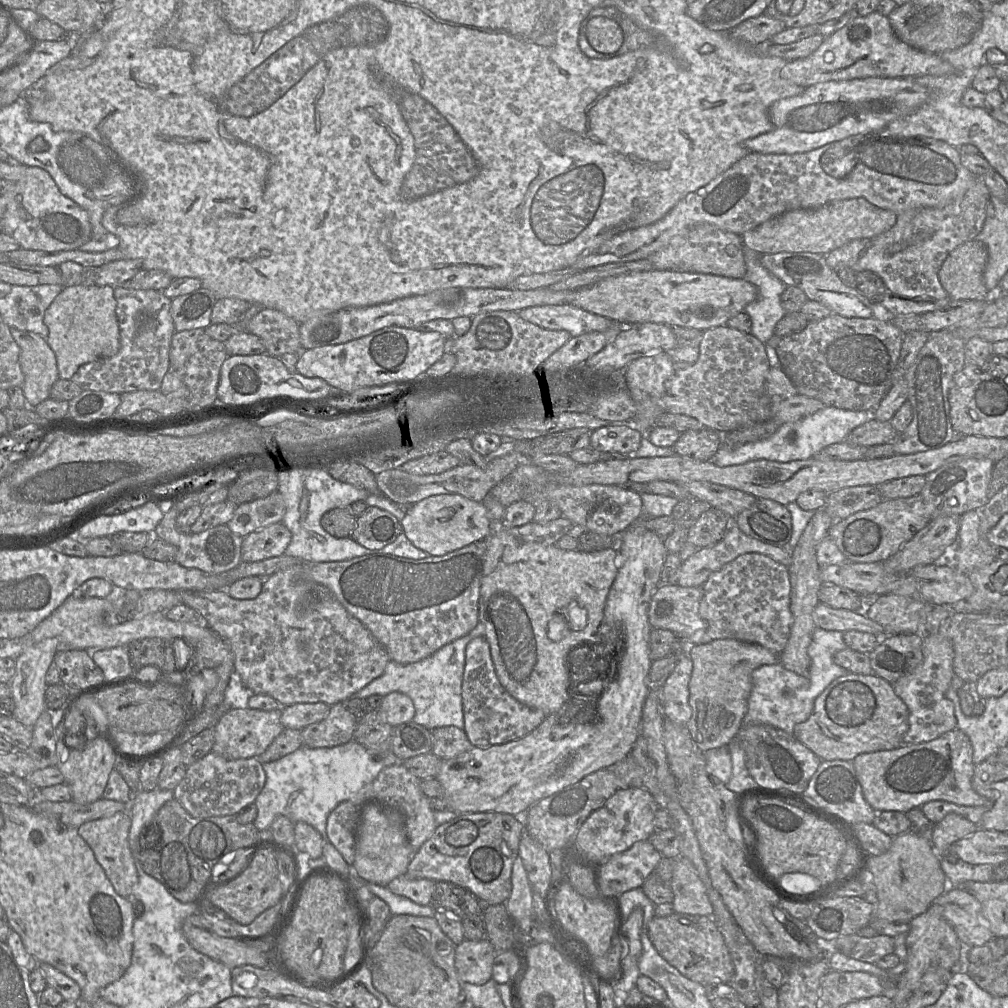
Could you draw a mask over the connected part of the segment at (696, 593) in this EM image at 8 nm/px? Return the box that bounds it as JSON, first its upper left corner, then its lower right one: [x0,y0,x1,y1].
[648,583,706,640]

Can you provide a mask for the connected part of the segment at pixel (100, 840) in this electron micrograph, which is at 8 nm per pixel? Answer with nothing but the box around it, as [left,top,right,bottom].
[78,812,138,898]

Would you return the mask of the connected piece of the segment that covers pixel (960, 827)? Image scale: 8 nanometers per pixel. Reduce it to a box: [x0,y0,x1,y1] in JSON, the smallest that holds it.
[929,813,979,857]

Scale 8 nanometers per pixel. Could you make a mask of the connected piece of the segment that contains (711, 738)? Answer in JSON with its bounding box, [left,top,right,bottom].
[686,639,780,751]

